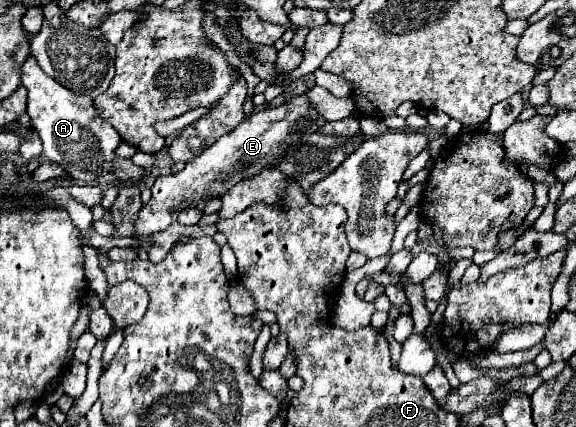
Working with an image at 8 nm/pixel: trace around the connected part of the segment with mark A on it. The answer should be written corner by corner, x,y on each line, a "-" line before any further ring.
29,56
21,68
21,82
29,92
27,114
33,120
33,128
43,140
43,156
55,164
61,164
75,180
93,182
95,184
111,184
111,182
127,182
141,180
143,168
135,166
131,160
117,158
113,152
121,144
117,130
103,122
93,108
93,100
89,96
79,96
57,80
47,76
37,60

